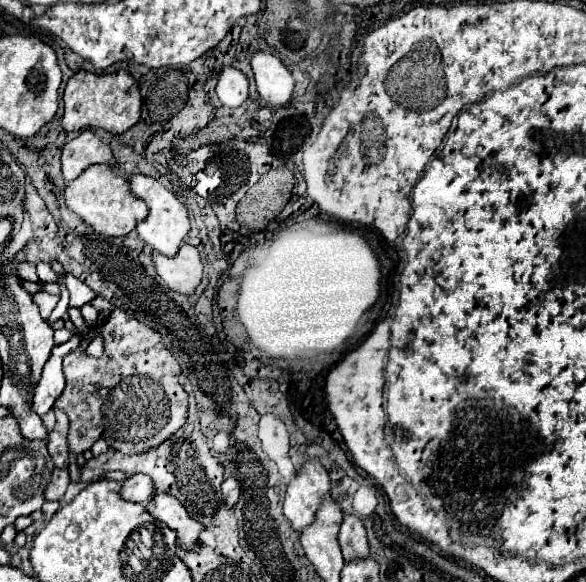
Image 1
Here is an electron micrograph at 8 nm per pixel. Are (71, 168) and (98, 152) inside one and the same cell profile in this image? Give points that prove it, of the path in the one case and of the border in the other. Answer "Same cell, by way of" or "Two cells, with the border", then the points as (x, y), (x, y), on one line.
Same cell, by way of (85, 160)

